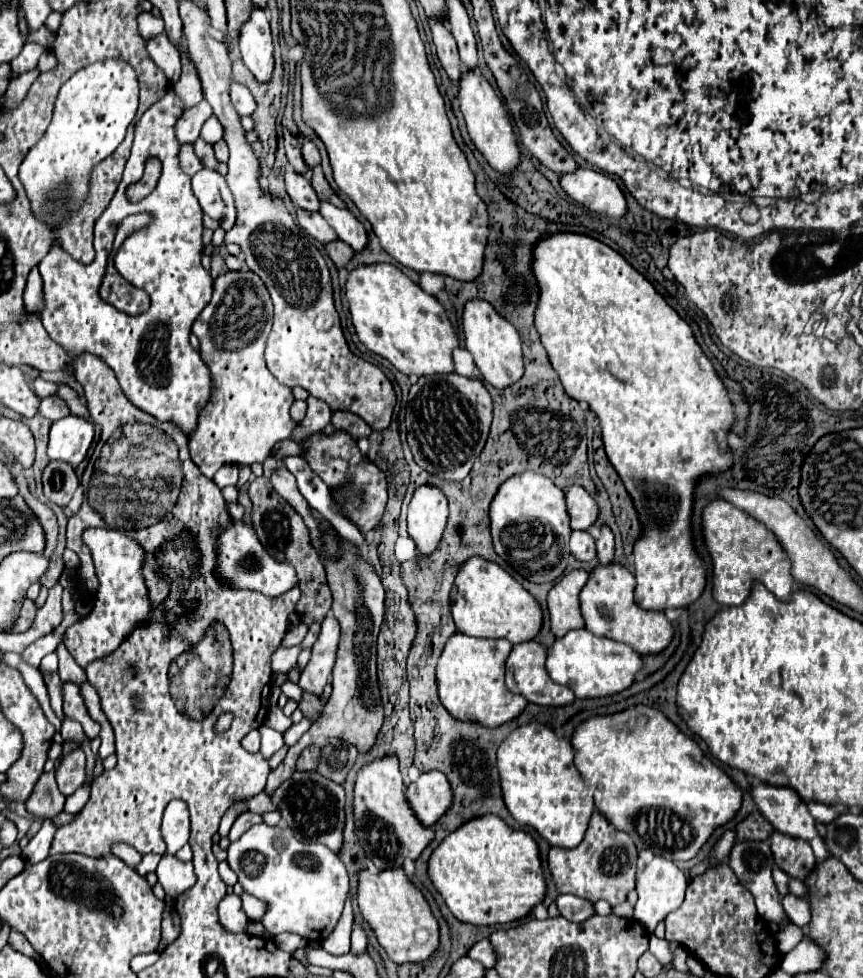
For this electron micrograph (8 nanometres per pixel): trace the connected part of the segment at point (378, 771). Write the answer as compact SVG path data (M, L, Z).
M394 755L376 759L358 773L354 785L354 821L362 849L380 871L402 867L404 859L416 861L434 839L434 831L426 829L414 811L410 811L410 805L406 805L404 781Z

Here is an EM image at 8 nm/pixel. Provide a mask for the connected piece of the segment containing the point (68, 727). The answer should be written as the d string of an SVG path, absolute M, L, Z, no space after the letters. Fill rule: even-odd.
M68 717L62 721L62 729L60 729L60 733L62 733L64 739L72 739L72 741L78 741L78 743L82 743L82 741L86 739L86 735L84 735L80 723L76 723L76 721L68 719Z

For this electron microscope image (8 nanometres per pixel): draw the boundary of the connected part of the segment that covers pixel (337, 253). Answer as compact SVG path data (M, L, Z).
M334 241L334 243L324 245L324 247L326 247L326 253L330 255L330 259L334 261L334 265L336 265L338 269L346 267L346 265L352 261L352 257L354 257L352 247L346 245L344 241Z

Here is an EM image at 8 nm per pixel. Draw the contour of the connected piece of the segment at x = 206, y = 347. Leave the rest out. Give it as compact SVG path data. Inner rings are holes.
M228 271L220 275L214 283L212 301L204 307L204 311L192 325L192 333L200 341L202 361L206 363L212 375L212 397L208 399L206 407L202 407L202 411L198 413L198 427L188 437L188 451L190 459L208 479L212 479L222 465L264 463L264 459L272 453L272 447L278 441L290 437L292 429L296 427L296 423L290 417L290 405L294 401L292 389L282 385L268 371L264 361L266 337L270 333L270 327L272 327L272 303L268 289L264 287L262 279L250 271L238 271L238 273Z

